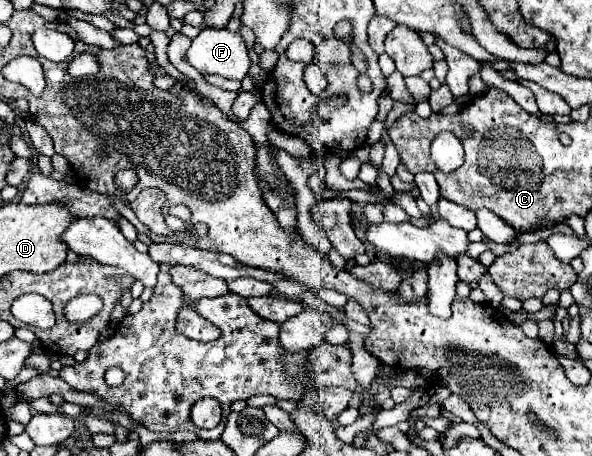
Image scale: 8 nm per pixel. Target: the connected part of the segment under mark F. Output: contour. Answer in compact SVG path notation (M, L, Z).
M203 28L199 36L193 38L187 50L187 60L201 74L219 74L229 80L243 80L251 68L251 58L247 54L243 38L227 28Z

